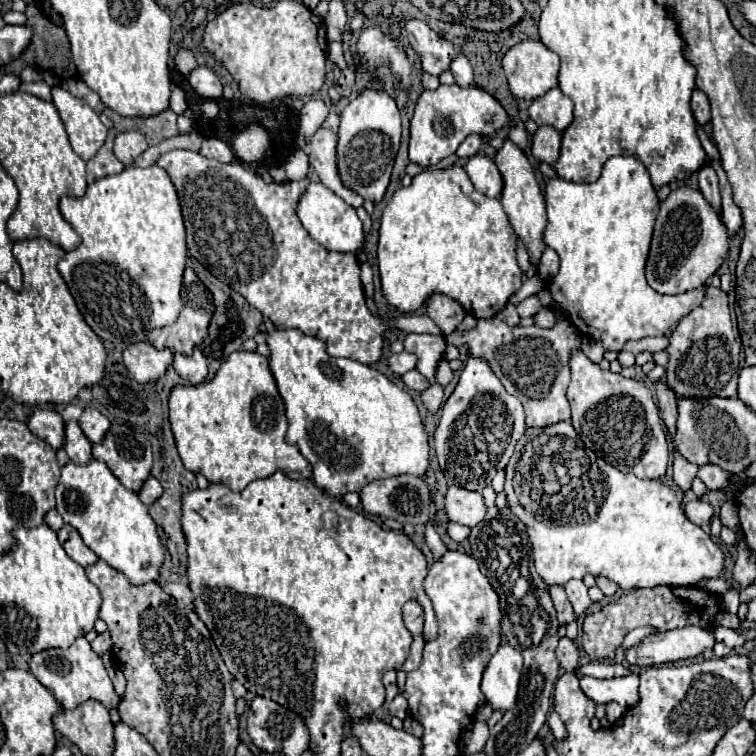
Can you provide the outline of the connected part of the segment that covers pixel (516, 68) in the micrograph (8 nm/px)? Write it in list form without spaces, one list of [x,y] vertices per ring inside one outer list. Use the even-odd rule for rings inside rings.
[[[524,40],[510,48],[502,60],[504,72],[510,84],[510,90],[520,100],[536,100],[544,96],[548,90],[558,86],[558,70],[560,70],[560,58],[552,50],[548,50],[540,40]]]

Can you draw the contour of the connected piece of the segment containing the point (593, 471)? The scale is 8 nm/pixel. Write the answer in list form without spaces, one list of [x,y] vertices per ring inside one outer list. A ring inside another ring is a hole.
[[[558,422],[546,428],[526,428],[524,436],[518,440],[516,450],[506,466],[506,484],[504,490],[508,494],[508,508],[512,510],[514,516],[518,516],[526,528],[528,528],[528,536],[532,542],[532,550],[534,550],[534,564],[538,574],[544,578],[544,582],[548,586],[564,586],[570,578],[584,578],[584,574],[596,574],[600,572],[602,576],[614,580],[622,590],[634,590],[634,588],[656,588],[660,584],[666,586],[694,586],[698,582],[706,582],[712,578],[718,578],[718,574],[724,568],[724,552],[722,548],[696,524],[692,524],[686,516],[684,510],[676,498],[676,494],[664,486],[658,480],[640,480],[634,474],[624,474],[620,470],[616,470],[614,466],[608,466],[606,462],[598,460],[596,454],[584,446],[584,442],[580,440],[578,432],[574,430],[574,426],[570,422]]]

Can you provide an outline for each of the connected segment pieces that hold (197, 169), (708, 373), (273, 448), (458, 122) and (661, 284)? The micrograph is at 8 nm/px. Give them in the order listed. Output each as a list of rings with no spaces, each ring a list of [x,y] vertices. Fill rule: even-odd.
[[[172,150],[168,154],[162,154],[160,160],[158,160],[158,166],[162,166],[174,186],[176,186],[176,192],[180,196],[180,204],[182,204],[182,214],[184,214],[184,224],[186,224],[186,232],[188,232],[188,252],[190,256],[194,256],[204,268],[208,268],[220,282],[228,284],[232,290],[240,292],[252,306],[256,306],[262,316],[266,320],[270,320],[276,328],[280,330],[290,330],[290,328],[296,328],[300,330],[302,334],[308,334],[308,336],[314,336],[314,338],[320,338],[324,344],[326,344],[326,352],[334,358],[352,358],[352,360],[358,360],[362,364],[372,364],[376,360],[380,360],[380,354],[382,354],[382,332],[390,326],[396,326],[400,330],[408,330],[408,332],[430,332],[430,334],[440,334],[440,328],[426,316],[400,316],[400,318],[392,318],[392,320],[384,320],[384,318],[374,318],[372,312],[368,310],[366,306],[366,298],[364,298],[364,290],[362,290],[362,282],[360,282],[360,260],[354,256],[354,254],[340,254],[340,252],[328,252],[326,248],[322,248],[316,240],[310,238],[310,234],[304,230],[298,214],[296,214],[296,204],[298,200],[302,198],[304,190],[308,188],[308,182],[310,178],[302,178],[302,180],[296,180],[296,182],[272,182],[272,184],[266,184],[252,168],[248,168],[246,164],[234,160],[230,164],[222,164],[222,162],[212,162],[208,158],[204,158],[202,154],[198,152],[190,152],[190,150]]]
[[[708,286],[704,302],[678,322],[666,350],[670,352],[670,362],[666,364],[664,380],[676,396],[736,398],[740,346],[732,332],[728,296],[722,288]]]
[[[238,350],[230,354],[230,358],[220,366],[216,376],[208,382],[196,386],[176,386],[170,394],[170,426],[176,438],[176,446],[182,458],[182,464],[194,472],[204,474],[212,484],[226,484],[228,488],[240,492],[252,480],[268,478],[278,468],[288,476],[308,478],[308,460],[300,454],[296,444],[288,444],[284,440],[288,430],[284,402],[278,394],[276,380],[272,378],[268,358],[258,352]]]
[[[440,84],[436,90],[424,90],[416,102],[414,116],[410,120],[410,160],[420,166],[438,164],[442,158],[454,154],[466,136],[488,136],[506,126],[510,126],[506,110],[484,88],[476,84],[470,84],[468,88],[458,84]]]
[[[688,186],[672,190],[662,202],[654,224],[650,256],[646,262],[648,284],[662,294],[680,294],[686,290],[694,290],[720,268],[726,254],[728,230],[720,214],[716,214],[716,210],[708,206],[704,194]]]

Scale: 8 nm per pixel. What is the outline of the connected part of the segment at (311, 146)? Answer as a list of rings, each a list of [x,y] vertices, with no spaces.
[[[320,128],[310,140],[298,138],[296,146],[310,156],[310,164],[326,188],[330,188],[336,196],[344,198],[350,206],[360,208],[364,202],[360,194],[352,192],[340,182],[340,174],[336,170],[336,142],[338,142],[338,136],[332,130]]]

